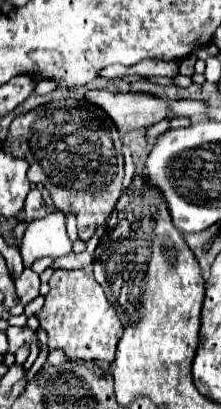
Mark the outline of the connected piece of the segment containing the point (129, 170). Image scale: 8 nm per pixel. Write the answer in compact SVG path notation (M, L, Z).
M122 148L122 154L124 156L124 171L125 176L123 179L123 190L129 187L132 182L135 173L135 164L133 162L131 151L128 148Z

